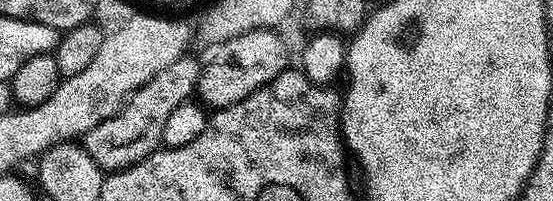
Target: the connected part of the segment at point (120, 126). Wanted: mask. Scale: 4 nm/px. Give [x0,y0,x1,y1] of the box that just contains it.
[82,55,201,171]

